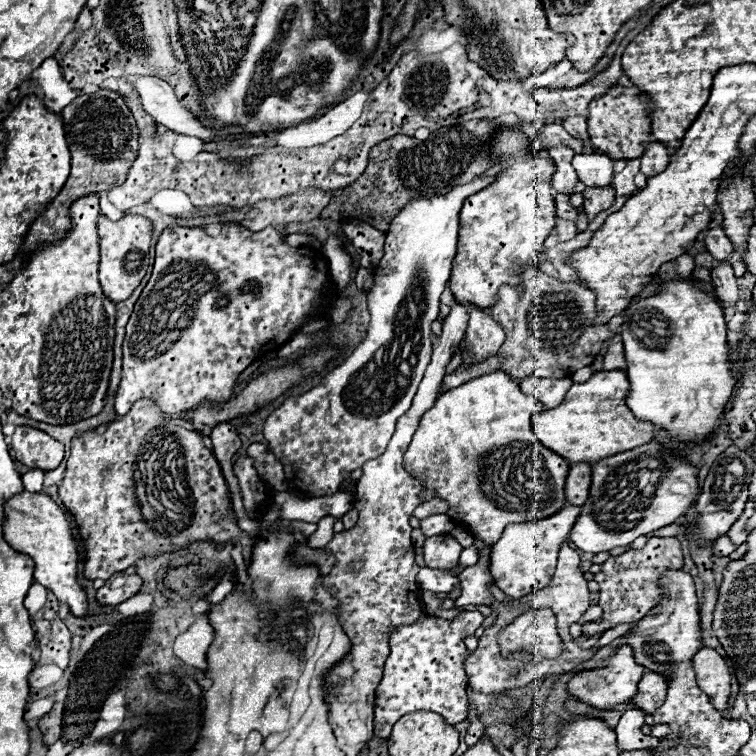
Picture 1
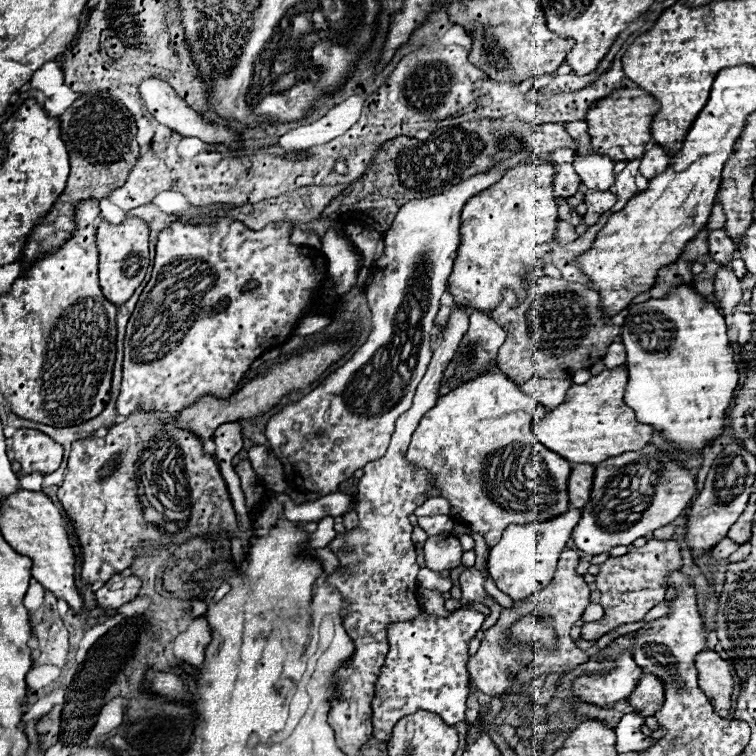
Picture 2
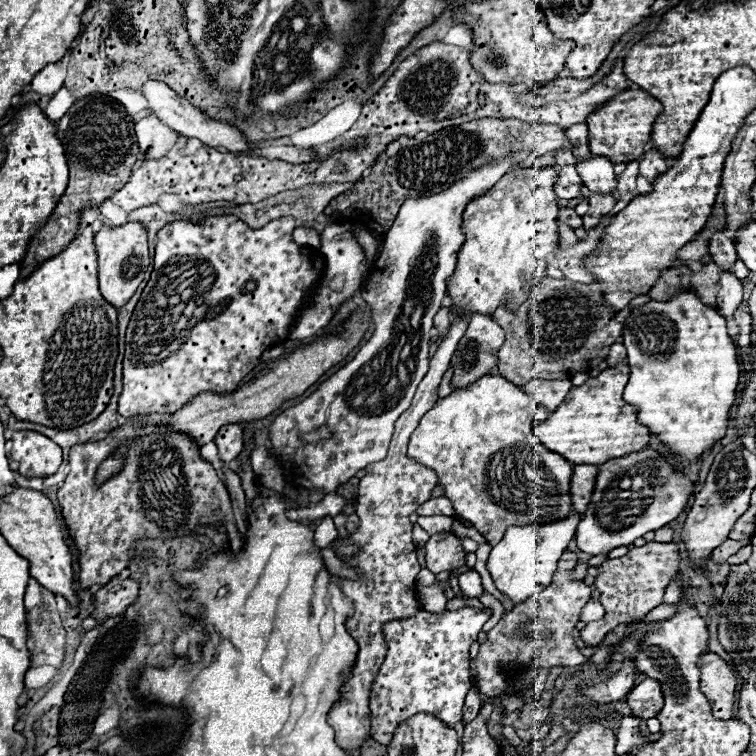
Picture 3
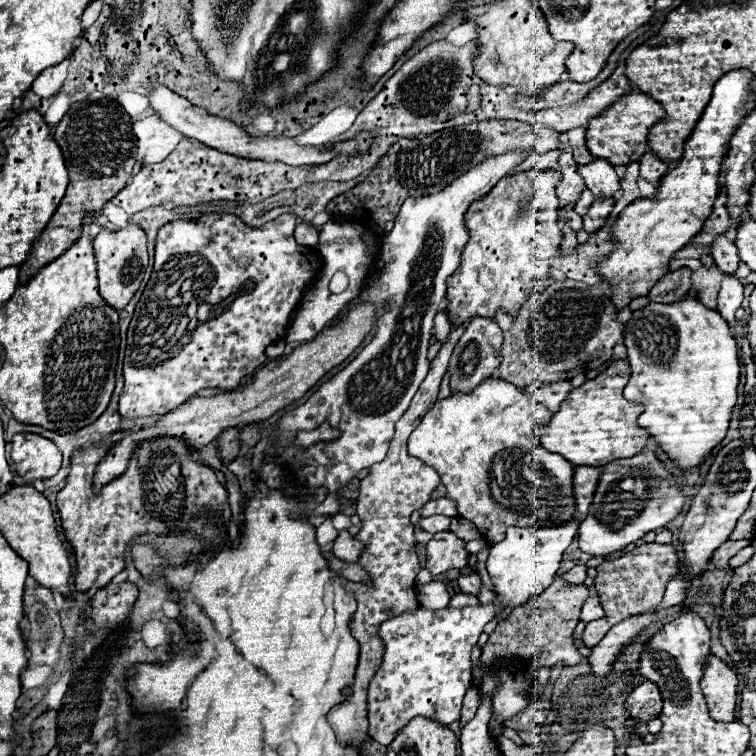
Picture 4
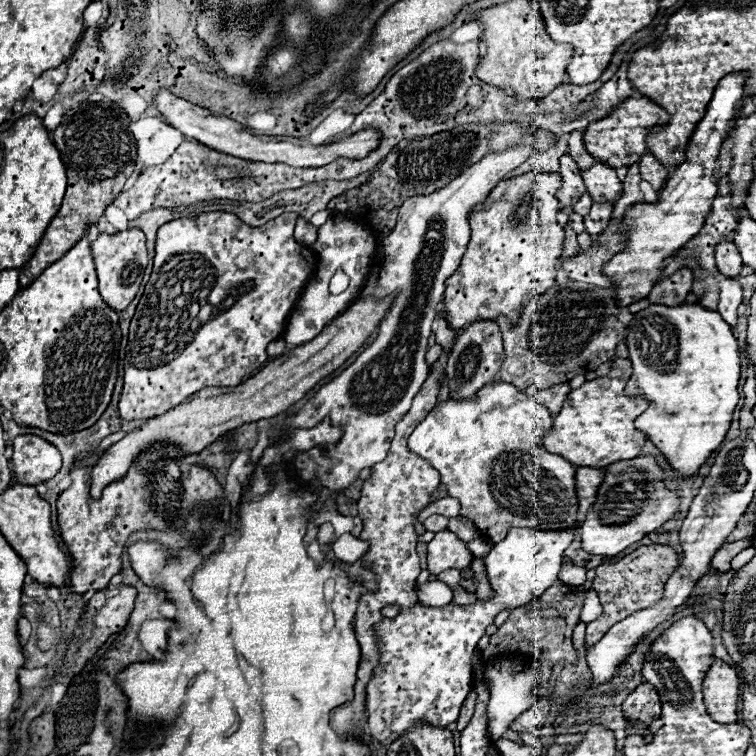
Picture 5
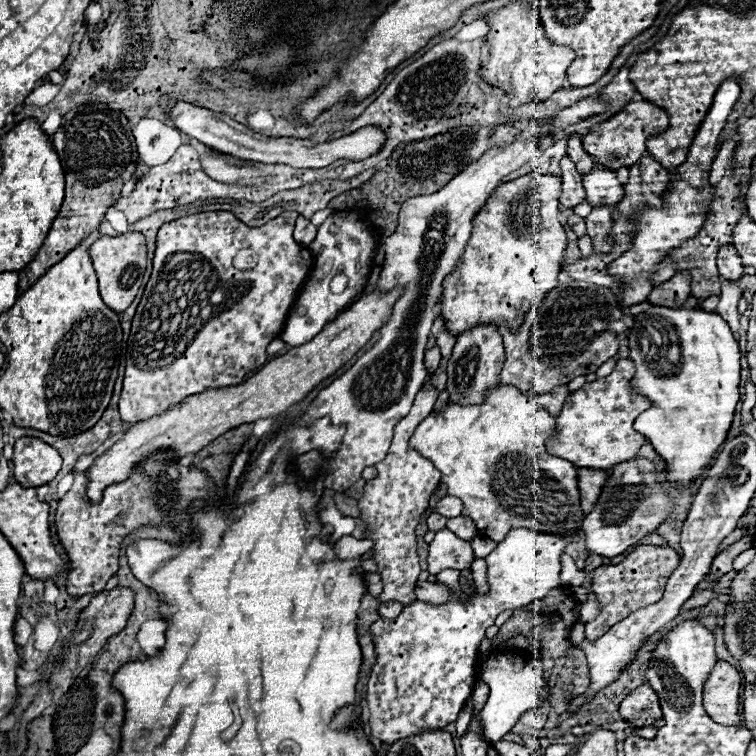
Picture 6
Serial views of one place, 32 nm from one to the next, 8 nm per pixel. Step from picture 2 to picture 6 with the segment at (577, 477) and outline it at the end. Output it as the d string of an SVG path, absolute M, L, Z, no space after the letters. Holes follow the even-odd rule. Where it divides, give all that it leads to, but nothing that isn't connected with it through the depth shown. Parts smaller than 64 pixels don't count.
M580 468L578 470L578 492L580 492L580 508L584 514L592 512L598 494L602 486L608 480L608 472L604 470L592 470L592 468Z

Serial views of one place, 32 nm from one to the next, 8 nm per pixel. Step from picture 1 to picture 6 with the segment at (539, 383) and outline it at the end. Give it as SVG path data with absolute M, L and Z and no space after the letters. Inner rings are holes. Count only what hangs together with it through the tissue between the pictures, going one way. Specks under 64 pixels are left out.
M564 384L560 388L554 388L554 392L540 392L540 394L534 394L532 398L538 404L542 404L552 416L558 416L560 414L560 408L562 408L562 404L566 400L566 396L568 396L568 386Z

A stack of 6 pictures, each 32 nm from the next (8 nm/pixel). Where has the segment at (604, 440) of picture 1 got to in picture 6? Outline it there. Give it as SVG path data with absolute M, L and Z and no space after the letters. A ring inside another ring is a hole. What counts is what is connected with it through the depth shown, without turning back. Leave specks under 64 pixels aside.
M618 358L610 376L586 382L580 390L570 392L562 412L556 416L556 430L546 448L550 454L572 462L576 468L606 470L614 464L636 458L646 438L632 428L636 416L644 412L650 402L644 396L634 396L628 384L634 376L634 362L630 358Z

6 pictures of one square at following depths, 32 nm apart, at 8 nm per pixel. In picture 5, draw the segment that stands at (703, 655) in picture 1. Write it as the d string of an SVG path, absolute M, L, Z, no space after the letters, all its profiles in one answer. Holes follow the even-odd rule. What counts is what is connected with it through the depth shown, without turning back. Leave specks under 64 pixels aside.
M714 658L706 678L702 680L704 702L712 720L722 724L732 724L738 720L736 702L738 702L738 674L724 660Z

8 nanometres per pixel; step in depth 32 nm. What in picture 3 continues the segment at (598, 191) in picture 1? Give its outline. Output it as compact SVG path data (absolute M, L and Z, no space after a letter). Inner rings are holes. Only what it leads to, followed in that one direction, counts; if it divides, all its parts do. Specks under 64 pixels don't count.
M592 192L590 198L588 198L588 206L590 206L590 208L588 208L588 212L582 216L582 218L584 218L584 228L586 228L586 230L594 228L594 226L600 222L600 218L614 208L614 204L616 204L616 198L614 198L612 194Z

